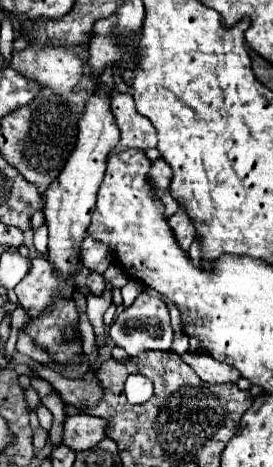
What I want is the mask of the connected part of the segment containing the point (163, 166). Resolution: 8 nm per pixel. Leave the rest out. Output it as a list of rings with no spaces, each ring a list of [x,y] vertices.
[[[156,159],[152,161],[152,167],[146,177],[152,183],[154,195],[164,203],[164,217],[172,217],[172,213],[178,211],[178,203],[170,195],[170,181],[172,181],[170,165],[164,159]]]

